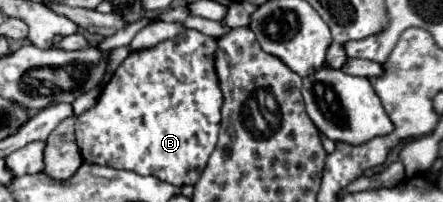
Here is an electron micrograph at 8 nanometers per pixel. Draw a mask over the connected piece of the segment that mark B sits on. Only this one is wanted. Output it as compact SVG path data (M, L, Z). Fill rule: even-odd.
M184 30L174 40L164 40L152 48L130 52L102 88L96 104L76 116L76 142L84 162L132 170L142 176L155 176L174 186L192 184L200 178L220 132L222 92L214 72L214 38L198 30Z

